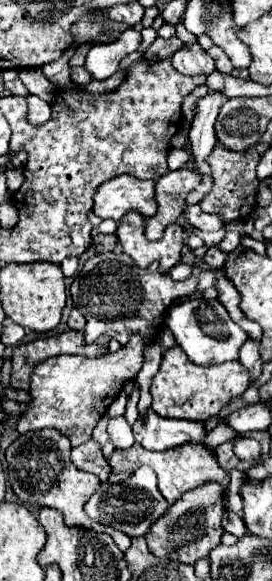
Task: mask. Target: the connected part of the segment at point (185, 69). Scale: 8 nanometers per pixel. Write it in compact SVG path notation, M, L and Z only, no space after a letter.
M198 43L178 49L172 55L172 65L184 75L200 75L200 73L208 75L214 71L212 57Z

